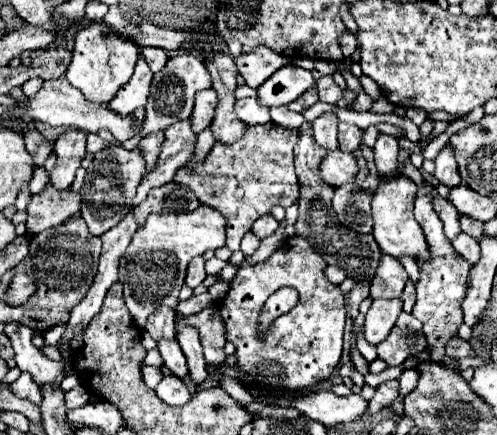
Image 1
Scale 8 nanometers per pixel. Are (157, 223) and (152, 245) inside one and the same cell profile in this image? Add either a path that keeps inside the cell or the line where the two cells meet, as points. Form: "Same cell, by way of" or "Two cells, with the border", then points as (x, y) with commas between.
Same cell, by way of (153, 234)

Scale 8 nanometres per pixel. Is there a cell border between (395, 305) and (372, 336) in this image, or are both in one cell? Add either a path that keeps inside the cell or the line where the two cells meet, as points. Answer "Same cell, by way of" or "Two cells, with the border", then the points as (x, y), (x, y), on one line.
Same cell, by way of (376, 337)

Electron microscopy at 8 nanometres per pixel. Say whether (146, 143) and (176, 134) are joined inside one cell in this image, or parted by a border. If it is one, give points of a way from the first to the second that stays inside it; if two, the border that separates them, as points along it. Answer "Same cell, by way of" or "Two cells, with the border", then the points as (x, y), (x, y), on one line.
Two cells, with the border (147, 173), (151, 172), (152, 168), (155, 168), (157, 157), (160, 155), (160, 150), (165, 140), (165, 131)

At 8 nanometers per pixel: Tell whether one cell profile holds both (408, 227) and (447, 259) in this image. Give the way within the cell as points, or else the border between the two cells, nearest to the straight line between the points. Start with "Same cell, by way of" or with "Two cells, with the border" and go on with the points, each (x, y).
Two cells, with the border (417, 261), (429, 260), (428, 245), (424, 231), (421, 229), (416, 218), (414, 218), (413, 213), (418, 188)

